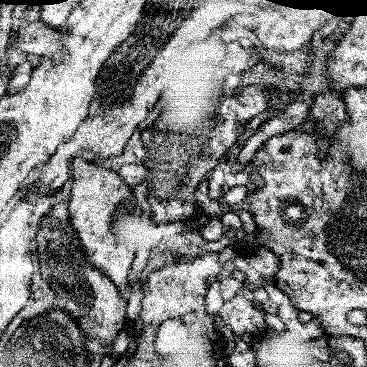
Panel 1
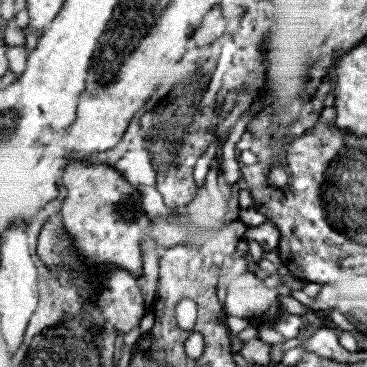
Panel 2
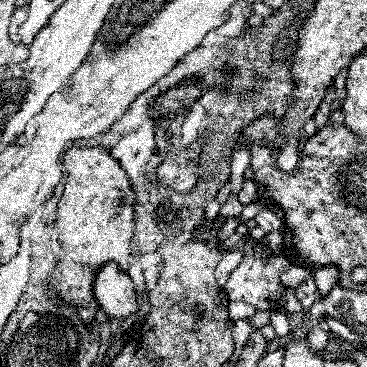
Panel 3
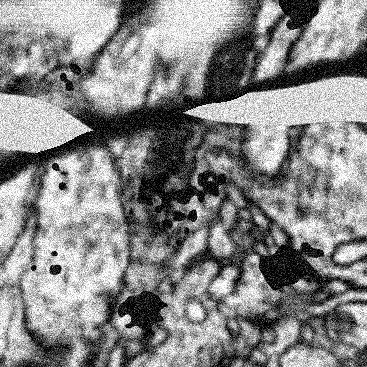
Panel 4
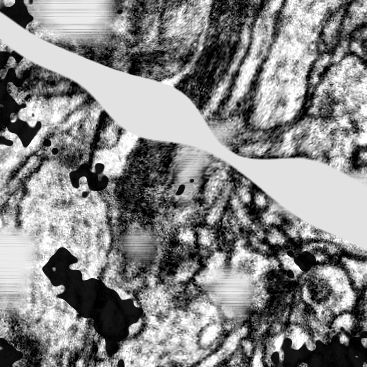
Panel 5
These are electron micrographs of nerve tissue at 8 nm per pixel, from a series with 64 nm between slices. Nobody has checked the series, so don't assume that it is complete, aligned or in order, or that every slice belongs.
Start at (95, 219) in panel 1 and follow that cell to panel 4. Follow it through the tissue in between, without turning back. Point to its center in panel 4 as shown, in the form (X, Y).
(83, 244)

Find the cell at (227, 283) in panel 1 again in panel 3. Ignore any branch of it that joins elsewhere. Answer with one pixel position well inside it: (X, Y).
(230, 261)

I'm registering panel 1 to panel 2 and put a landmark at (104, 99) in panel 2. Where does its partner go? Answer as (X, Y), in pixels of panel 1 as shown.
(111, 113)

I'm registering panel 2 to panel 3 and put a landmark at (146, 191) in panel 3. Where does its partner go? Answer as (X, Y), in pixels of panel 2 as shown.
(152, 205)

